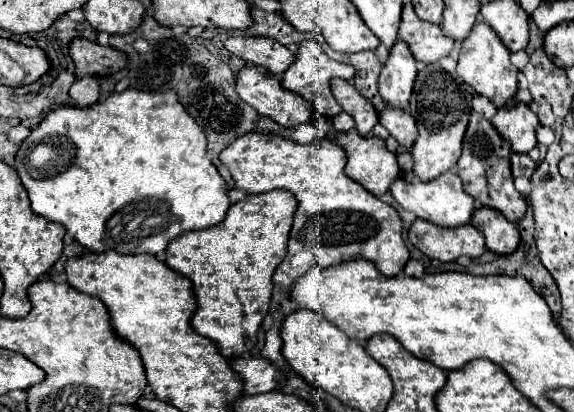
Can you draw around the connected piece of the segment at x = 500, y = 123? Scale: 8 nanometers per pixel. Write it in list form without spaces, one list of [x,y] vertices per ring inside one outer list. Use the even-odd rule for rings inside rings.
[[[523,102],[507,104],[497,108],[497,114],[491,118],[491,124],[497,132],[511,142],[513,152],[529,152],[537,146],[535,128],[539,126],[537,114]]]

